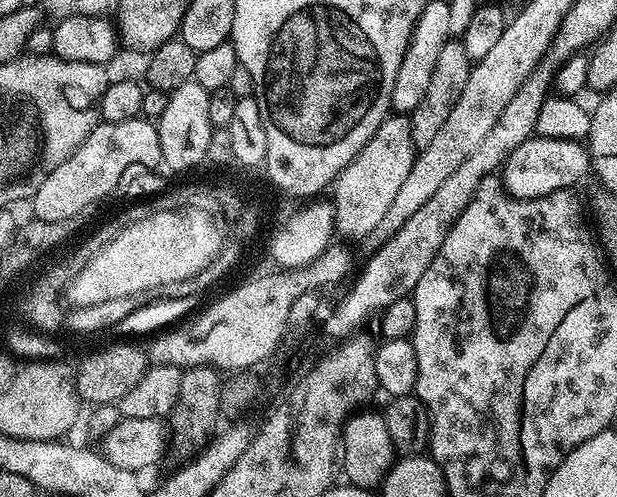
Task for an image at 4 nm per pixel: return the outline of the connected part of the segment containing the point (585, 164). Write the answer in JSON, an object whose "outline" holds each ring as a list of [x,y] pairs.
{"outline":[[[531,137],[516,148],[500,168],[502,186],[518,199],[544,197],[553,191],[573,188],[591,174],[590,153],[585,142],[577,139],[543,139]]]}

